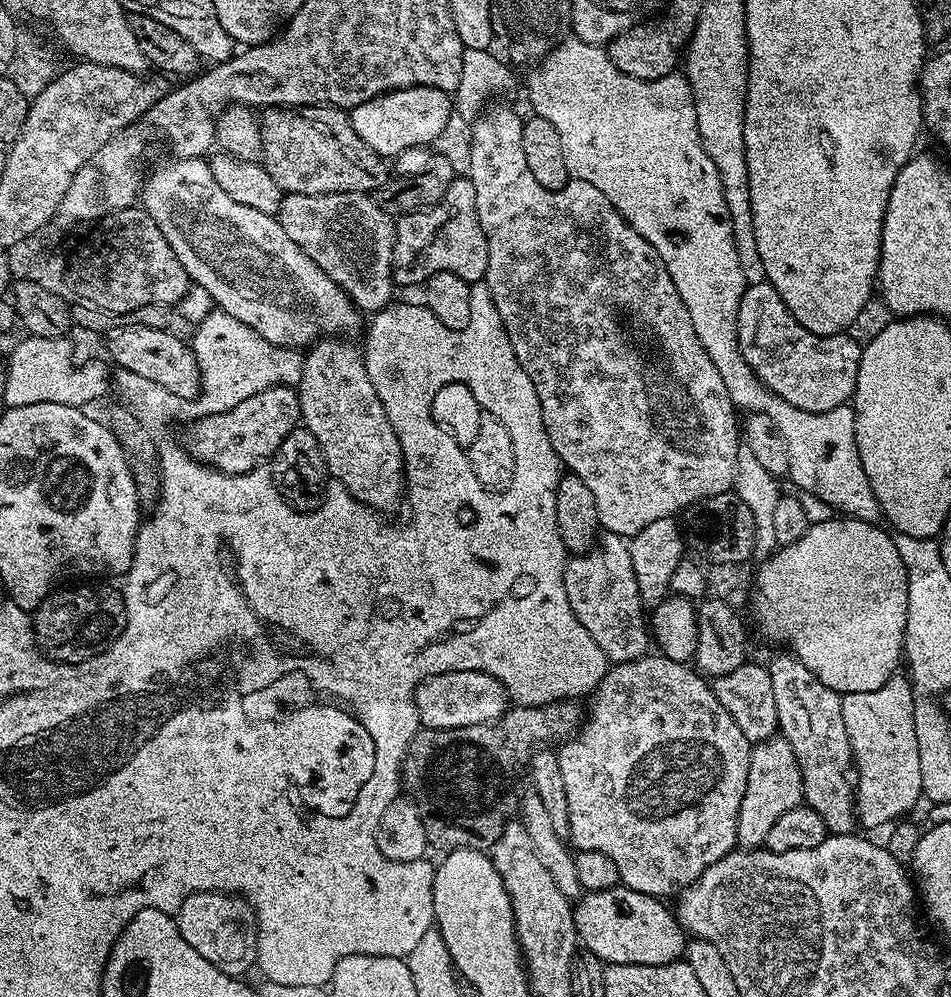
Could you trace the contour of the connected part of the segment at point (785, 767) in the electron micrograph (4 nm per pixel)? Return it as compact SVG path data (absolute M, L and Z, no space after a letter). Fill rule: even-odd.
M777 734L755 745L750 758L750 774L746 778L746 794L742 794L742 810L738 810L737 845L744 850L756 850L763 845L766 834L786 810L804 803L804 783L798 758L790 750L790 742Z

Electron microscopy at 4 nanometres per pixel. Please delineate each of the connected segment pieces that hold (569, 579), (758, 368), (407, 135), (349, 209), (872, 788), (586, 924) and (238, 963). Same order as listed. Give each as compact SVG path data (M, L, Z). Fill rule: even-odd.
M601 531L598 543L589 552L573 555L565 563L564 589L566 598L570 598L570 610L574 610L578 622L586 626L586 634L594 638L598 650L602 650L612 664L637 660L649 651L650 624L625 537Z
M767 282L747 285L742 294L742 302L738 306L738 346L742 358L774 395L790 402L790 406L798 406L798 410L825 412L851 401L852 391L858 378L862 344L861 341L858 342L848 335L852 334L819 336L806 330L800 325L798 318L790 314L778 290L774 290L774 286Z
M416 86L398 88L394 92L384 92L381 96L375 96L354 106L348 112L348 121L354 126L358 138L362 138L362 142L366 142L366 146L373 148L379 156L394 158L398 154L402 154L402 150L432 146L432 143L447 130L452 116L454 117L454 100L449 93L438 90L434 86Z
M339 192L338 194L294 194L287 193L280 204L278 219L282 230L292 241L298 242L300 249L323 270L331 280L338 282L342 290L352 299L353 304L364 314L375 314L393 303L394 289L394 242L396 226L393 217L387 216L377 206L371 195L362 192Z
M897 674L889 678L878 690L866 690L858 694L843 693L842 722L846 722L846 738L850 738L850 750L854 765L856 786L856 818L861 829L882 826L899 821L924 796L922 765L918 763L918 734L914 734L915 694L911 679Z
M623 886L601 892L584 892L574 904L574 922L579 943L589 948L605 965L674 964L683 957L686 933L675 911L659 896L647 896Z
M195 892L182 902L178 923L182 938L227 976L243 977L256 964L256 912L243 896L230 892Z

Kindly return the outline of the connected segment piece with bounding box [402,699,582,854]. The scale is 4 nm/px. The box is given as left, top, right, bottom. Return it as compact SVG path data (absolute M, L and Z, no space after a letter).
M575 699L559 700L544 704L541 708L521 708L512 706L505 711L499 720L493 720L491 724L479 724L478 726L458 726L457 728L425 728L421 727L419 732L414 734L414 738L408 743L408 749L404 755L404 766L402 769L402 788L410 797L413 804L416 805L418 814L422 818L422 826L426 830L429 849L437 848L440 854L447 854L454 850L463 848L478 848L481 850L490 850L502 838L502 830L517 815L520 806L521 793L516 792L516 779L522 776L525 771L529 758L532 753L537 751L541 746L556 746L561 742L574 736L579 731L582 723L582 708L580 708Z

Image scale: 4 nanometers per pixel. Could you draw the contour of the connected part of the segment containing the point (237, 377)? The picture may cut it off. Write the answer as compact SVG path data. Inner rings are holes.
M212 310L212 313L201 322L196 328L196 333L190 336L192 353L196 356L196 367L198 369L198 384L202 391L197 395L195 400L180 400L170 390L159 388L150 378L138 378L138 374L130 374L123 370L117 371L116 384L120 387L120 392L125 396L127 403L133 412L148 422L153 420L156 424L168 424L171 420L184 420L191 422L200 419L201 416L213 416L219 412L225 412L229 408L238 406L240 400L250 398L258 389L266 388L269 384L277 382L296 382L300 379L300 365L302 356L295 348L283 348L274 342L266 342L262 334L250 330L246 322L238 322L230 318L230 314L219 310Z

